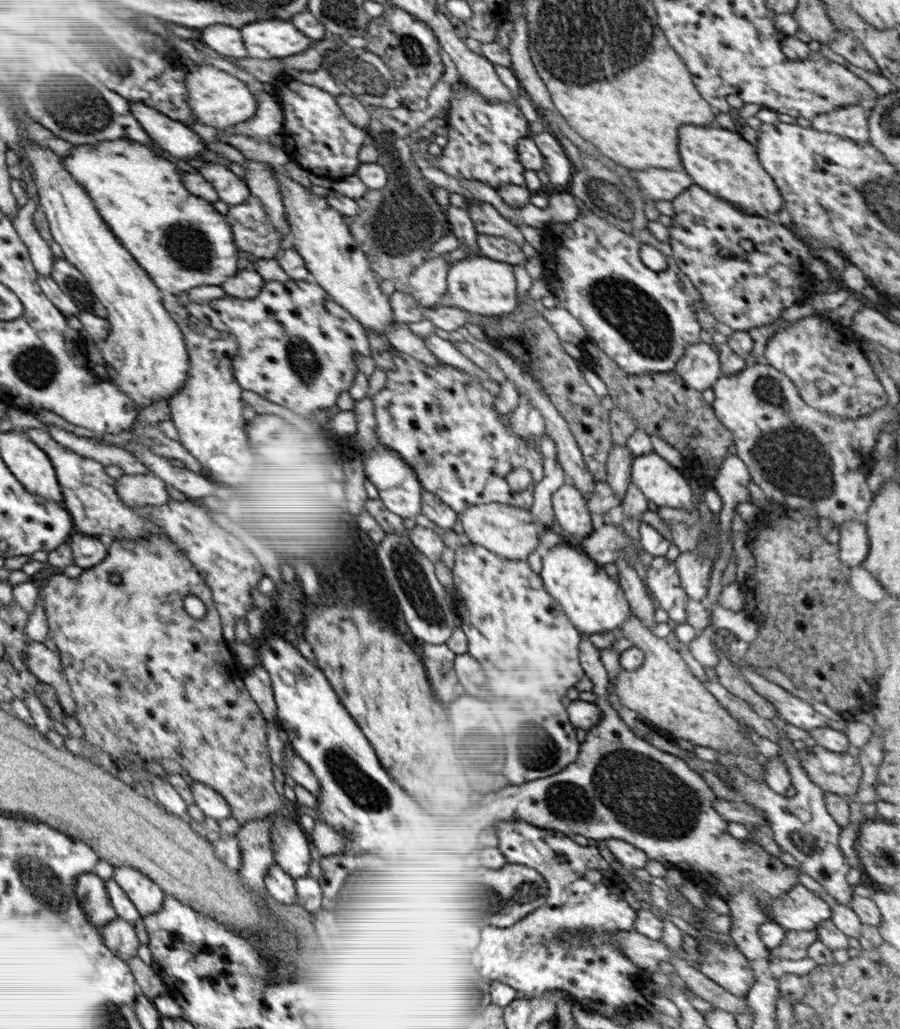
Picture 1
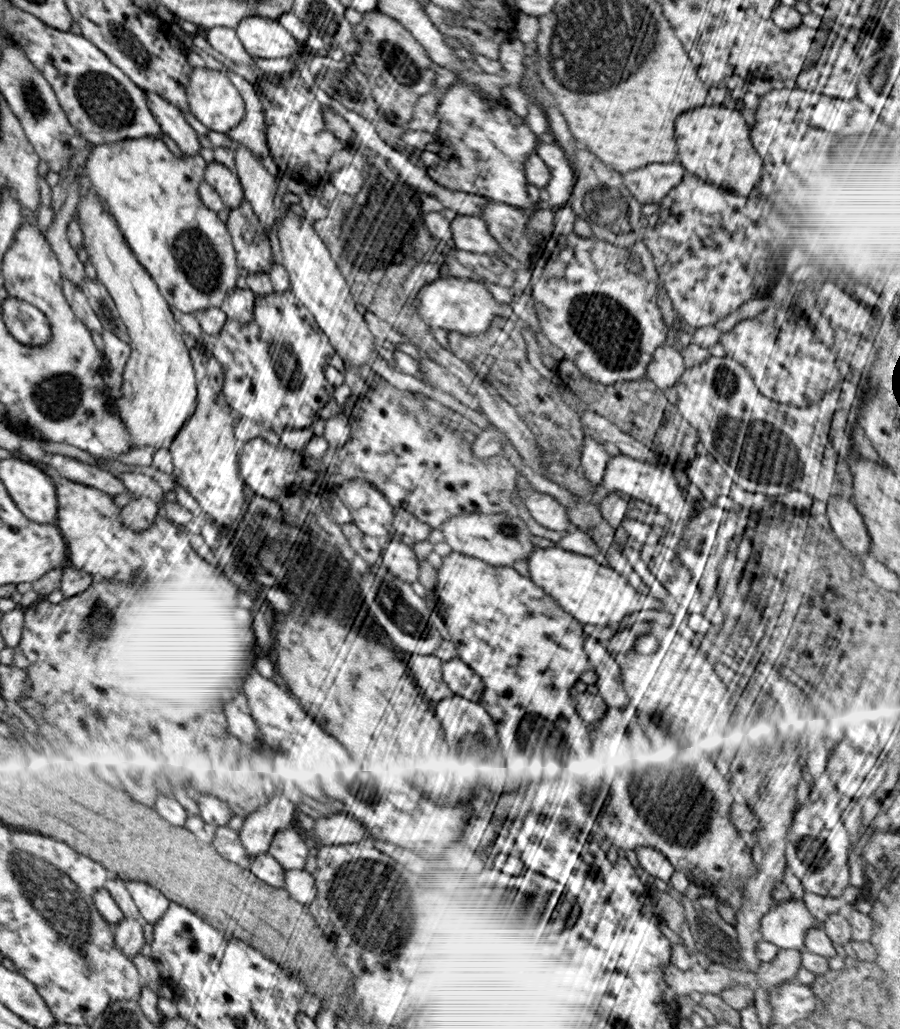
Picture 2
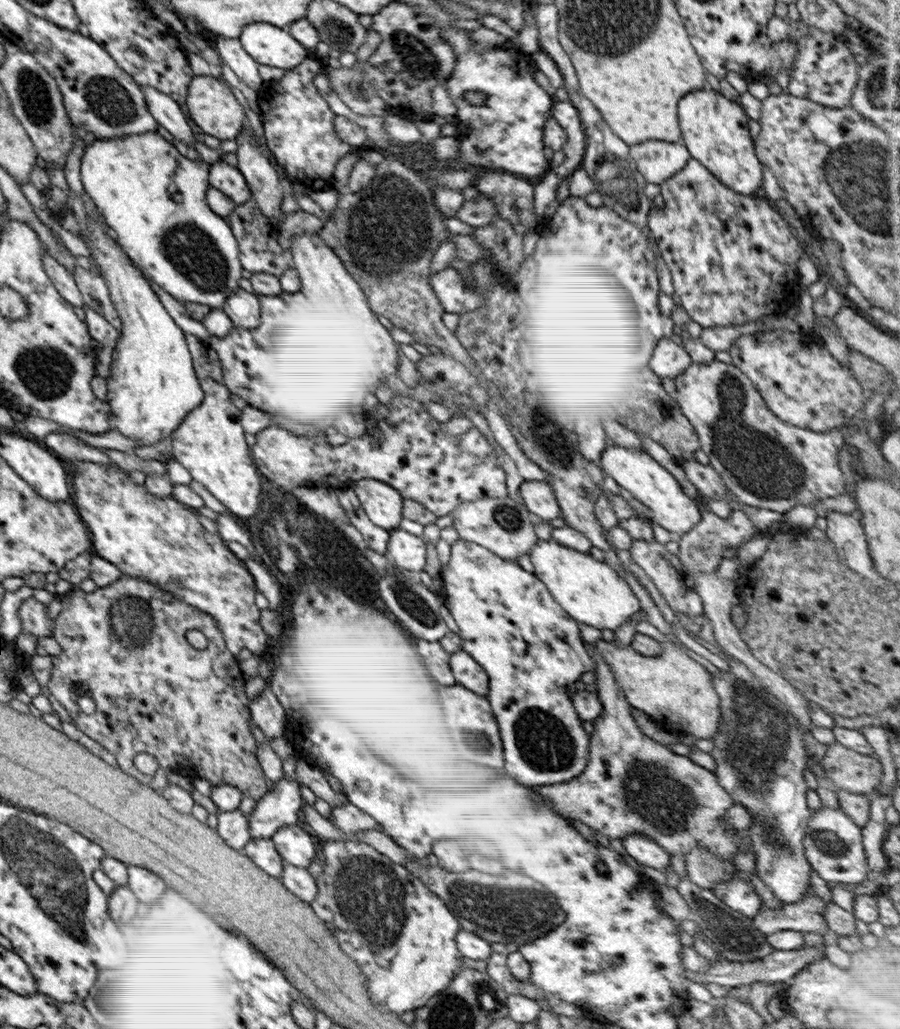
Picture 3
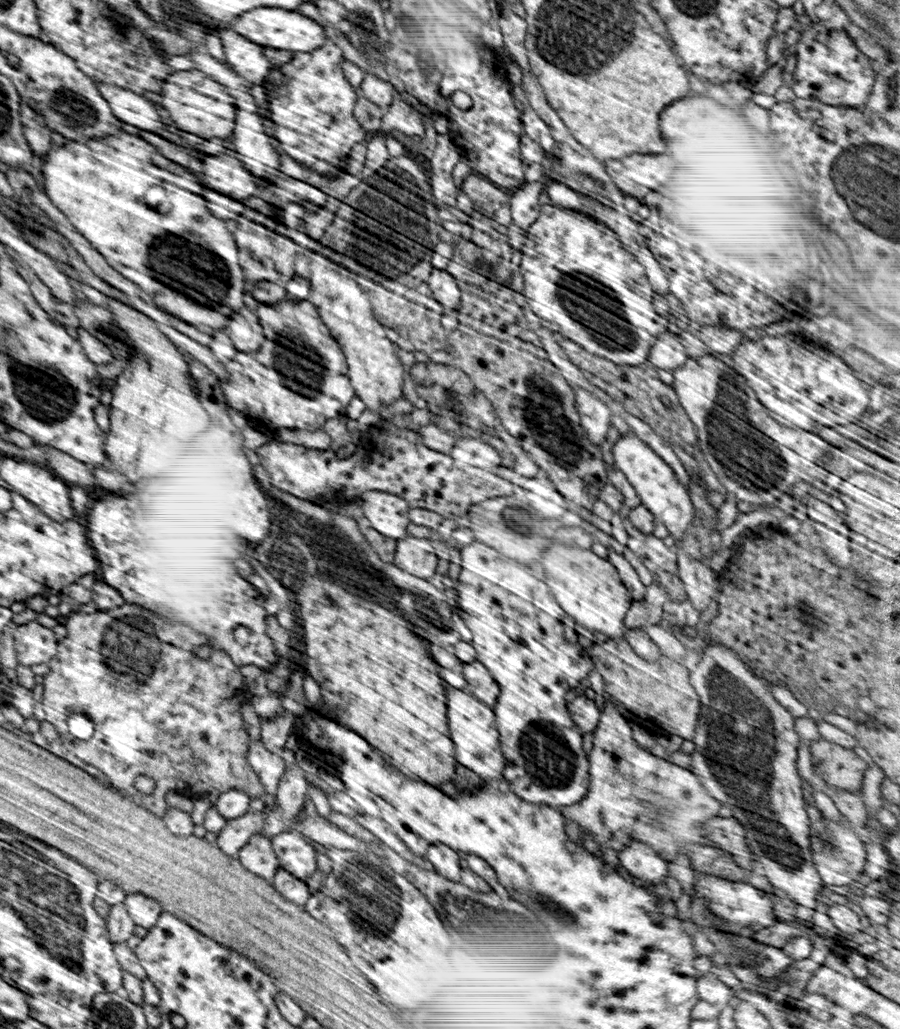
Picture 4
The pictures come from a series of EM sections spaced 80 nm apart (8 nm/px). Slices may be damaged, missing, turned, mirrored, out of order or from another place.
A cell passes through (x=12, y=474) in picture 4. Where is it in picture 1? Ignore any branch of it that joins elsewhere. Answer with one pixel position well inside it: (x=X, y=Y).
(x=31, y=466)

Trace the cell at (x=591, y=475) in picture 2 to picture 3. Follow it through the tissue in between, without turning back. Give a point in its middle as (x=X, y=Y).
(x=591, y=437)

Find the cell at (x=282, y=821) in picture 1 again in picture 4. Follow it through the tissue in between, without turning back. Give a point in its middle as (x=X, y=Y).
(x=297, y=856)

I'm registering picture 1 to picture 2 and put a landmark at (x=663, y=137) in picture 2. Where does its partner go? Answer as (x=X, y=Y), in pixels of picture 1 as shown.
(x=661, y=142)

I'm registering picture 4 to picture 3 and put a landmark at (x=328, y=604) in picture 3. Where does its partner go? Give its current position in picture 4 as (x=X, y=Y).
(x=340, y=613)

